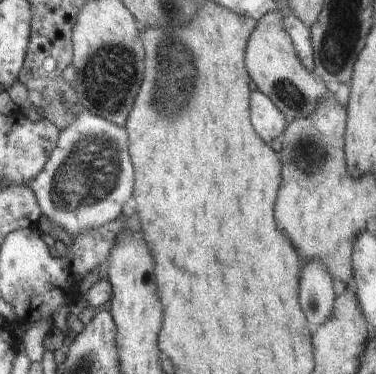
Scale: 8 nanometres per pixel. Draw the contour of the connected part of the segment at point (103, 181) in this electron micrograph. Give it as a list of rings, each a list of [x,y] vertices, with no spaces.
[[[83,108],[73,119],[73,123],[60,128],[59,145],[52,151],[47,165],[35,179],[31,180],[31,188],[36,192],[41,211],[52,224],[62,227],[73,239],[79,235],[85,235],[87,231],[99,229],[115,221],[121,216],[121,209],[131,195],[133,195],[133,165],[127,159],[125,147],[121,141],[125,141],[125,129],[117,127],[117,124],[109,120],[93,115]]]

